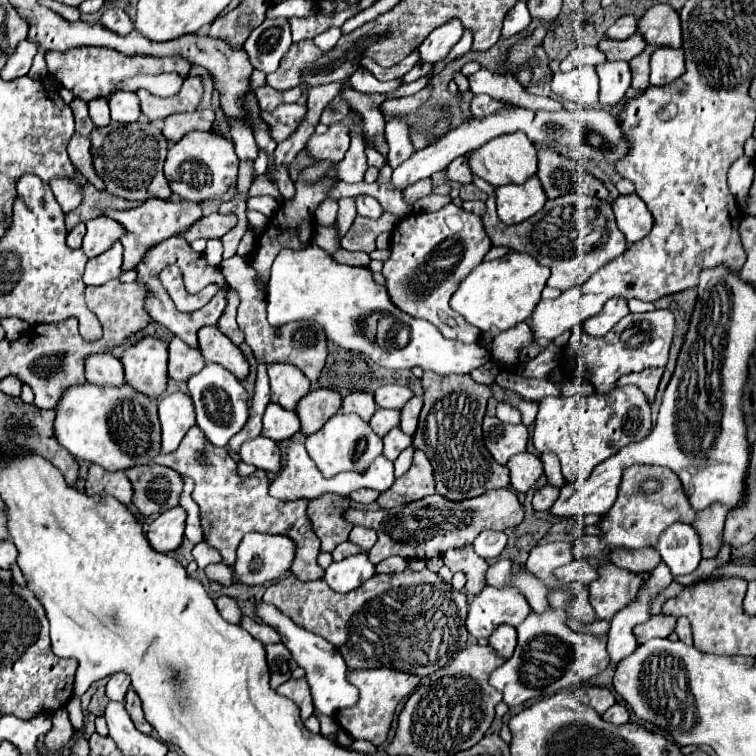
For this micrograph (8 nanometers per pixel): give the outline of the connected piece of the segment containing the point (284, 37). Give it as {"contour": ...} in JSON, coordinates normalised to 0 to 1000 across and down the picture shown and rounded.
{"contour":[[[352,25],[339,36],[323,57],[323,65],[336,86],[344,94],[365,94],[370,78],[386,60],[386,38],[381,25]]]}

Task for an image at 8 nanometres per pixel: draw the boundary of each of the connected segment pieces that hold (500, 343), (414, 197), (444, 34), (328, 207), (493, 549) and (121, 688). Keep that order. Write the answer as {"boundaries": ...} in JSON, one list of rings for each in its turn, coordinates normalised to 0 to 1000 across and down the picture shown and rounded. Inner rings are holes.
{"boundaries":[[[[685,427],[677,435],[669,435],[653,446],[651,470],[656,478],[667,483],[685,483],[685,470],[693,459],[712,454],[706,448],[706,438],[698,427]]],[[[558,237],[558,239],[537,247],[532,258],[534,258],[534,266],[537,266],[540,271],[548,271],[553,263],[558,263],[558,261],[563,261],[563,258],[569,258],[569,255],[571,255],[571,239],[569,239],[569,237]]],[[[603,25],[590,28],[579,38],[574,38],[561,52],[561,57],[553,62],[556,81],[558,83],[577,83],[577,81],[587,78],[595,70],[595,65],[608,54],[611,46],[614,46],[614,33],[608,28],[603,28]]],[[[431,263],[415,282],[418,295],[426,300],[439,300],[444,295],[444,284],[447,284],[447,266],[442,263]]],[[[638,702],[630,713],[627,713],[627,729],[638,737],[638,739],[651,739],[659,737],[664,731],[669,721],[669,708],[664,702]]],[[[151,890],[146,893],[146,901],[140,906],[140,919],[148,927],[164,927],[169,909],[172,909],[172,896],[167,890]]]]}

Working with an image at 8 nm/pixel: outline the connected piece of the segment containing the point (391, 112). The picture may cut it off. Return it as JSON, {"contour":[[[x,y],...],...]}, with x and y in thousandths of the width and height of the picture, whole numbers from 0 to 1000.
{"contour":[[[563,114],[545,127],[532,128],[532,131],[511,131],[511,134],[503,139],[503,147],[508,149],[511,157],[534,155],[534,152],[540,152],[540,149],[553,147],[558,138],[569,130],[570,124],[571,116]]]}

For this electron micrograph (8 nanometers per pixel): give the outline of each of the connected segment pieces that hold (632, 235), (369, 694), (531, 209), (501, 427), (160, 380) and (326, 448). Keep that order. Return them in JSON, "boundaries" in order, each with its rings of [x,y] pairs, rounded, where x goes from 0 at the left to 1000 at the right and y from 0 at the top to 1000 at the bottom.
{"boundaries":[[[[839,255],[833,258],[817,258],[815,263],[807,266],[817,303],[828,311],[831,321],[841,321],[844,316],[854,313],[862,303],[862,282],[852,271],[847,261]]],[[[481,885],[481,888],[463,888],[460,901],[474,909],[476,927],[474,927],[474,933],[468,933],[463,938],[452,938],[452,943],[444,943],[444,954],[468,978],[484,978],[500,988],[511,980],[511,972],[516,970],[526,930],[553,909],[556,896],[542,893],[542,890],[532,890],[524,885],[489,885],[489,888]]],[[[701,234],[693,245],[667,245],[656,250],[656,271],[659,271],[659,287],[669,298],[683,298],[712,279],[717,279],[722,269],[722,255],[712,239],[712,234]]],[[[643,549],[638,567],[640,567],[643,594],[648,597],[653,610],[659,610],[661,615],[669,615],[669,610],[680,599],[690,599],[690,594],[696,594],[698,567],[690,560],[688,562],[669,562],[669,560],[659,557],[659,552]]],[[[206,446],[180,451],[164,470],[167,507],[180,517],[206,528],[222,509],[222,454]]],[[[444,546],[423,570],[405,581],[405,597],[429,631],[442,631],[455,623],[479,626],[500,602],[505,602],[505,581],[474,549]]]]}

